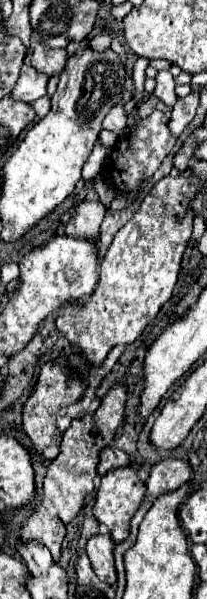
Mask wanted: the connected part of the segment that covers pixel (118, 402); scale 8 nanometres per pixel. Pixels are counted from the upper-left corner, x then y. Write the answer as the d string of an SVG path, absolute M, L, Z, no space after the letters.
M116 384L100 400L100 406L94 414L76 418L68 426L68 430L62 434L60 454L50 462L50 466L46 470L42 502L34 510L34 514L26 522L22 522L20 540L40 540L52 552L54 560L60 558L60 544L66 534L66 524L78 516L80 508L84 506L86 492L94 488L98 454L114 438L114 432L124 416L124 408L126 408L126 390L124 390L124 386Z

